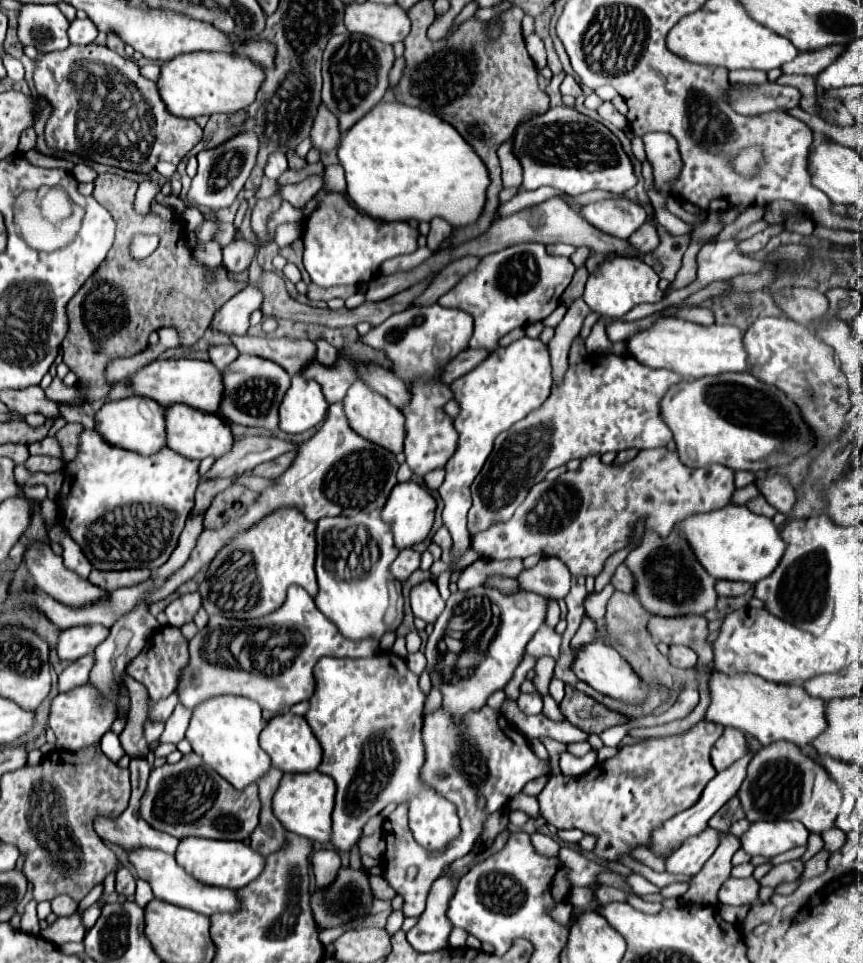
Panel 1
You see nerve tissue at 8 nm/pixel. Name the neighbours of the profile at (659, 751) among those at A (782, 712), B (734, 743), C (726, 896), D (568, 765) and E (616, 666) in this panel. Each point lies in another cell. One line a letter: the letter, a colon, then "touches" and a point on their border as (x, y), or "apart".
A: touches (714, 722)
B: touches (711, 749)
C: apart
D: touches (581, 773)
E: apart

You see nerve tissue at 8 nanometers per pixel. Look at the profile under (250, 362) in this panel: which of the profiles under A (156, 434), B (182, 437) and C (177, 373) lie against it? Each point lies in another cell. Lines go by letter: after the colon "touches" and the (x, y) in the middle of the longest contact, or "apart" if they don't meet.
A: apart
B: touches (225, 419)
C: touches (223, 392)

